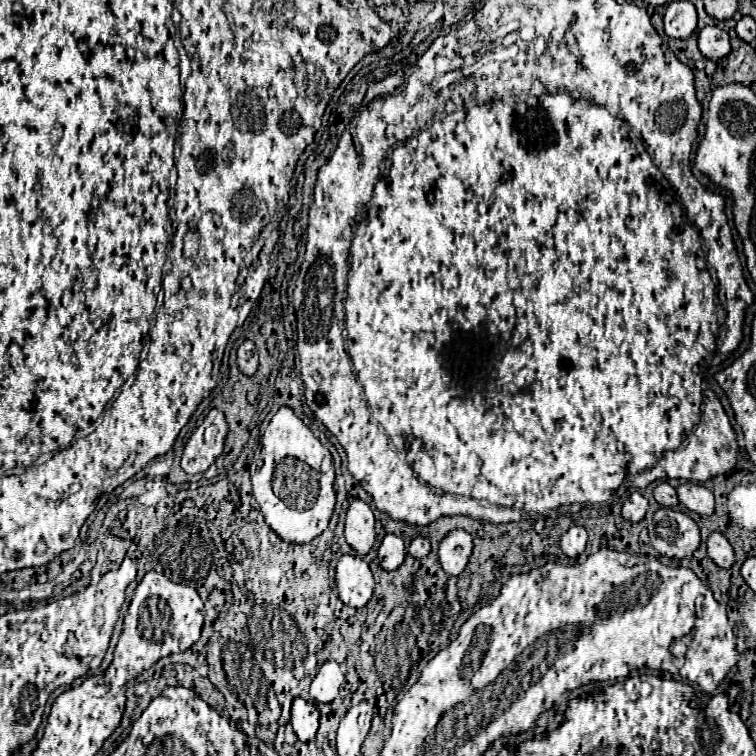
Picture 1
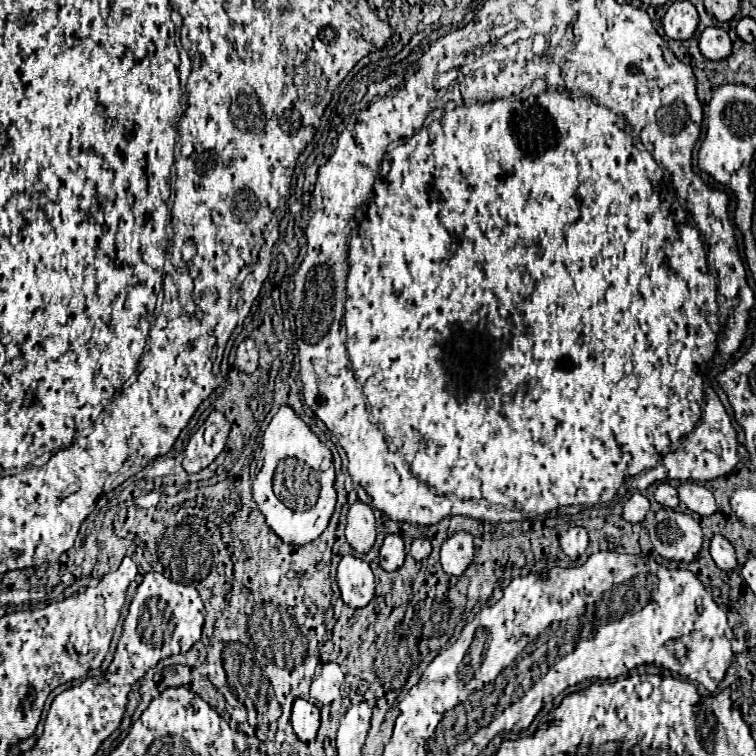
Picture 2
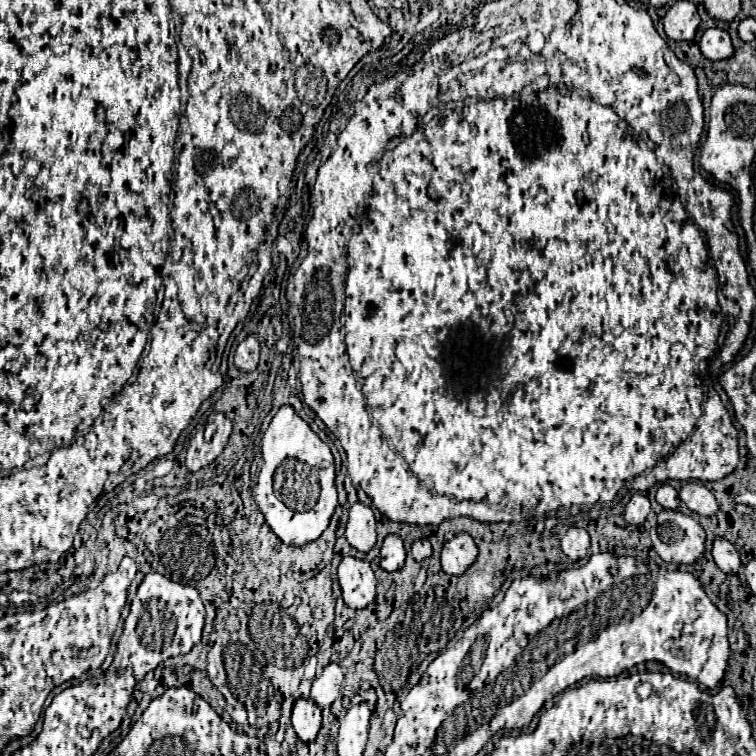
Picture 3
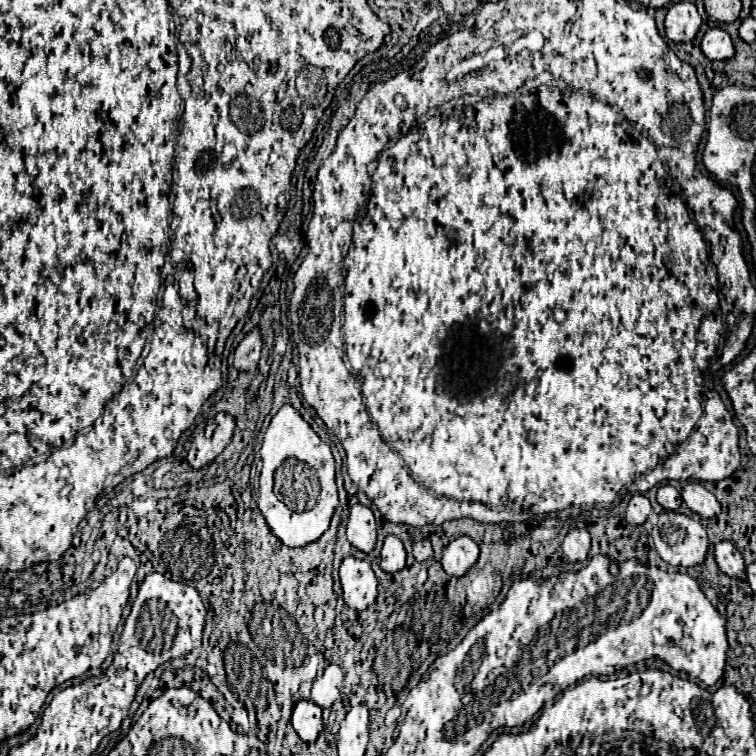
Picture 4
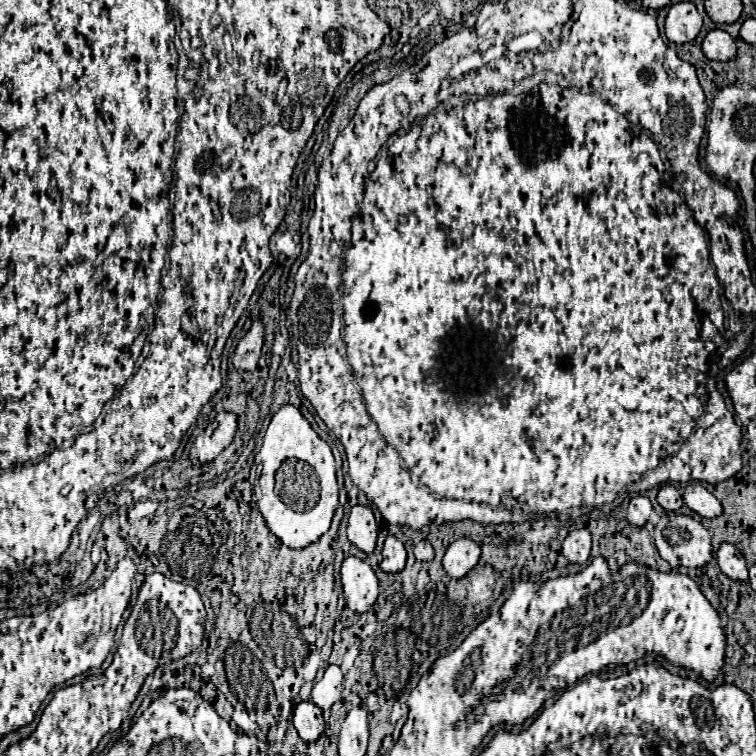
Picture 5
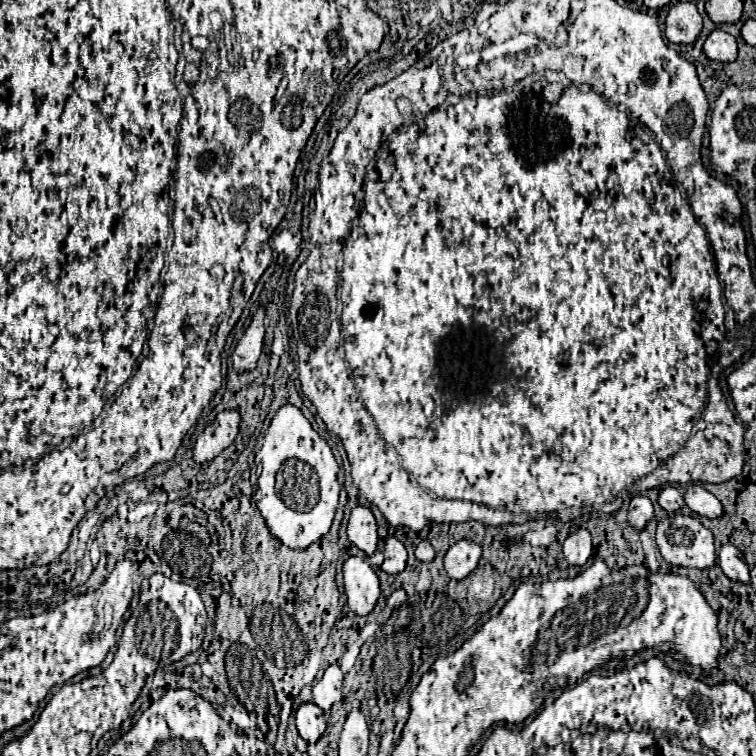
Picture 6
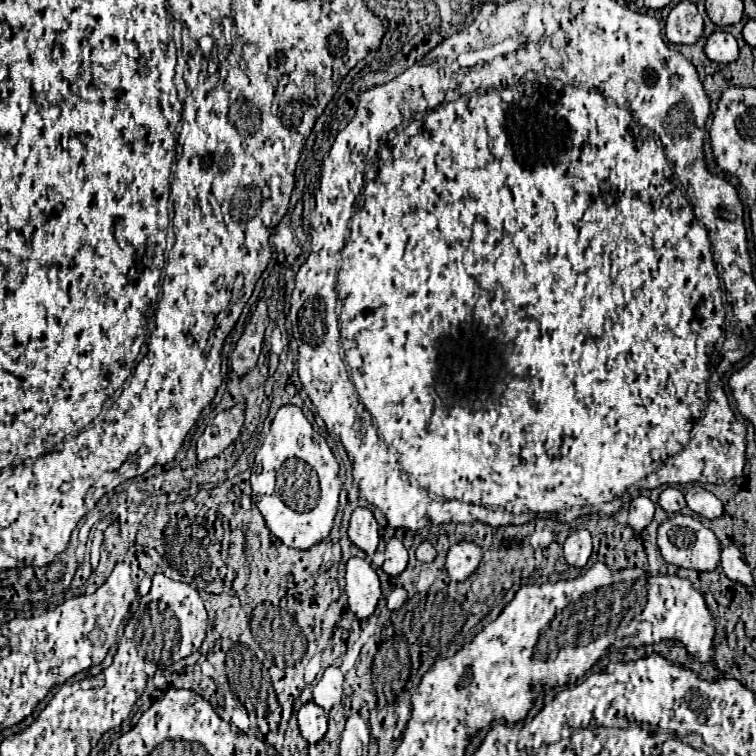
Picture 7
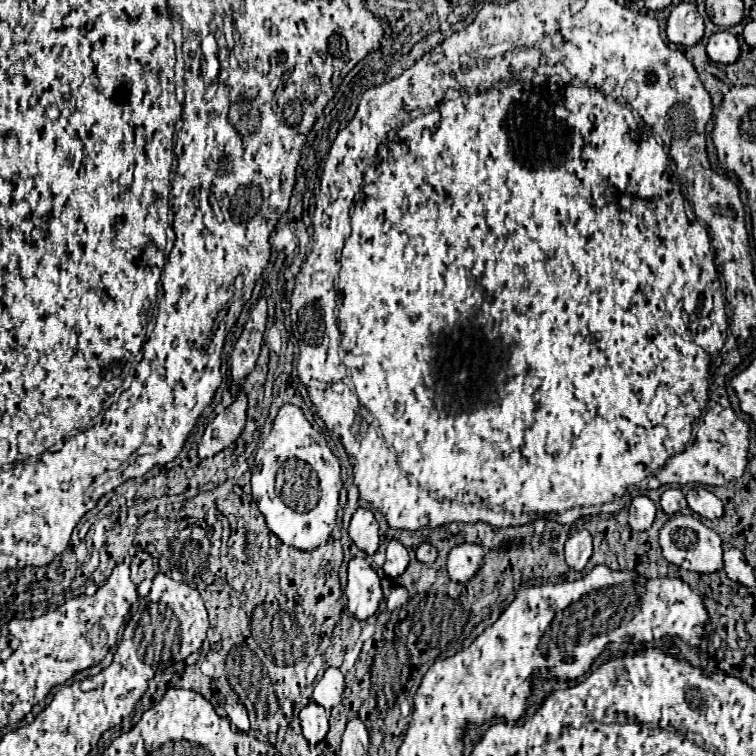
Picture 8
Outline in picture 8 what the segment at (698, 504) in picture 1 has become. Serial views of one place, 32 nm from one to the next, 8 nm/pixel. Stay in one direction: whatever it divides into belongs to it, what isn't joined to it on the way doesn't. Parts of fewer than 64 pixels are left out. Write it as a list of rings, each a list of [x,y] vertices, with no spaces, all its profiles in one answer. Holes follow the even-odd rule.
[[[702,486],[690,488],[686,492],[686,500],[688,500],[688,506],[696,514],[700,514],[700,516],[704,516],[708,520],[716,520],[716,518],[722,516],[722,502],[720,502],[720,498],[716,498],[712,492],[708,492]]]

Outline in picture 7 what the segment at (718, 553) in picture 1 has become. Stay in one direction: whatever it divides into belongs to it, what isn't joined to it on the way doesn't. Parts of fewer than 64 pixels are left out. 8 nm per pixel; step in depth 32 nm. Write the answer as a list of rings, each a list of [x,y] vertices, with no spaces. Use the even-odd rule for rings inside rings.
[[[724,546],[722,556],[720,556],[720,566],[724,574],[740,584],[752,586],[752,570],[744,560],[744,554],[736,546]]]

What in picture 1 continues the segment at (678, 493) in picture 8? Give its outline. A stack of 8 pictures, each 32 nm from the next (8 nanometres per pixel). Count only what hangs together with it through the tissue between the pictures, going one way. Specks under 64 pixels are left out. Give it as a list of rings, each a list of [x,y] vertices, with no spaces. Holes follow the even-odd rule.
[[[660,482],[656,488],[654,488],[654,500],[662,506],[668,506],[668,508],[674,508],[678,506],[678,496],[676,496],[676,490],[668,484],[668,482]]]

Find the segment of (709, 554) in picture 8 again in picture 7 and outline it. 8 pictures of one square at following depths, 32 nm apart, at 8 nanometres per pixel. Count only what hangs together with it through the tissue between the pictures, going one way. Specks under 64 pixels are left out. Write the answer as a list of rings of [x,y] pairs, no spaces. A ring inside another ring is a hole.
[[[670,514],[668,520],[664,520],[658,528],[658,546],[662,552],[662,558],[668,564],[680,566],[680,568],[694,568],[694,570],[714,570],[720,562],[720,544],[714,536],[714,532],[706,526],[702,526],[700,520],[694,516],[684,514]]]

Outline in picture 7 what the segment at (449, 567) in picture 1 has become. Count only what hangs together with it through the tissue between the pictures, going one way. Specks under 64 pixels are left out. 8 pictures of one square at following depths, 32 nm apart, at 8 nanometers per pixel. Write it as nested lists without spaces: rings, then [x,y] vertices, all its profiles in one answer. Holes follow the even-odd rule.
[[[458,542],[448,550],[446,572],[452,580],[466,580],[480,564],[482,548],[474,542]]]

